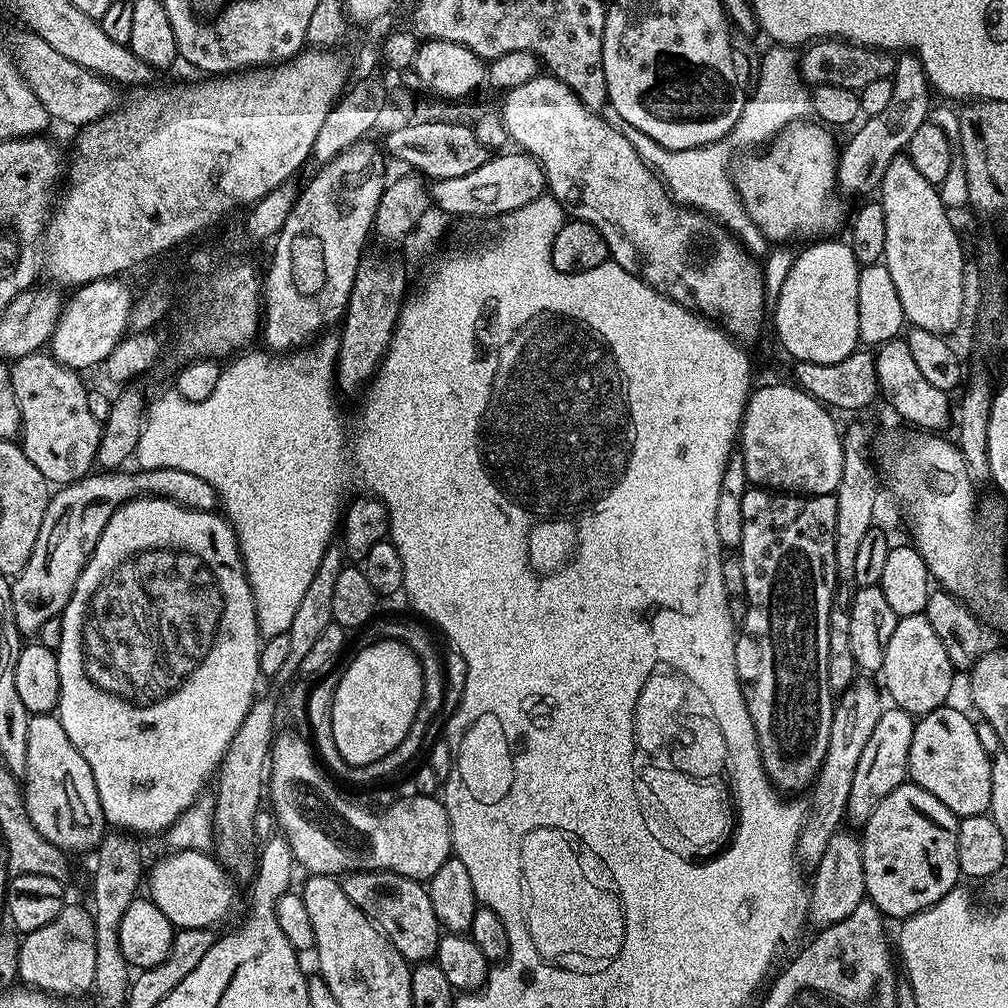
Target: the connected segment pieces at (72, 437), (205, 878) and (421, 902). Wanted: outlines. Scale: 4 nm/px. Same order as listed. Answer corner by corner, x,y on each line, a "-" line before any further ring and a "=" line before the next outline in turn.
44,350
11,361
10,367
14,382
14,398
18,398
20,411
18,443
24,449
26,458
34,462
38,474
45,476
52,486
73,484
75,480
89,475
96,464
102,424
94,418
94,414
90,414
90,406
86,403
89,385
84,384
83,378
80,377
83,375
77,369
68,368
62,362
58,362
=
186,850
185,852
168,852
157,862
146,876
147,895
156,903
158,910
170,918
173,929
182,928
212,928
216,926
223,916
228,916
232,912
232,907
236,904
236,888
233,877
229,875
223,864
215,855
208,852
195,852
=
349,872
343,877
342,883
346,898
350,898
350,902
354,902
358,910
362,910
376,923
384,937
394,946
394,950
398,950
398,954
402,954
405,960
428,962
435,957
442,935
442,925
434,914
434,905
430,903
427,887
421,881
393,872

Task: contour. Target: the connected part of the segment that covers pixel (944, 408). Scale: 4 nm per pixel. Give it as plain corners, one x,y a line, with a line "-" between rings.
897,338
879,345
875,349
876,387
879,395
905,420
913,424
916,430
944,430
948,424
948,415
953,415
954,404
948,400
949,393
938,390
926,382
926,377
918,370
914,358
910,358
910,346
907,339

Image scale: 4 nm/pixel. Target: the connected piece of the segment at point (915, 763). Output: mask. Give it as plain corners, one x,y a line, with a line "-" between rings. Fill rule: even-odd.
952,707
935,708
915,721
914,738
910,738
908,780
934,794
958,818
983,816
990,806
992,756
982,750
974,720

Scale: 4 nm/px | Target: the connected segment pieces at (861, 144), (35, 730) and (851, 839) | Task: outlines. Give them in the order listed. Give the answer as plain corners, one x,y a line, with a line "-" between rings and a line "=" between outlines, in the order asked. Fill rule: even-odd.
914,54
897,55
890,79
894,86
894,95
890,98
890,103
886,106
886,110
882,110
882,114
867,117
855,129
857,132
849,138
848,145
845,148
843,145
839,149
836,162
836,183
839,191
841,193
845,192
848,196
864,196
867,192
875,193
886,174
886,166
890,166
890,162
894,157
901,155
907,149
910,138
914,138
914,133
917,132
918,126
929,123
930,102
928,102
928,96
930,97
930,85
926,74
922,70
920,59
=
29,715
26,726
26,774
22,777
22,787
26,814
42,838
65,854
91,853
97,847
106,832
106,821
100,811
94,774
90,774
86,758
78,754
66,730
62,730
59,715
=
841,830
830,838
826,852
814,866
808,896
808,921
813,929
828,928
846,918
866,898
865,872
861,858
861,839

